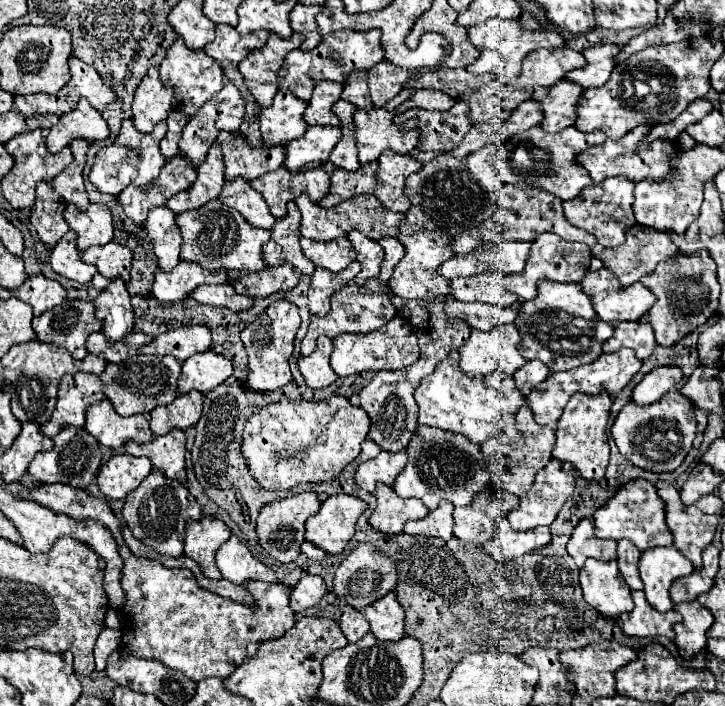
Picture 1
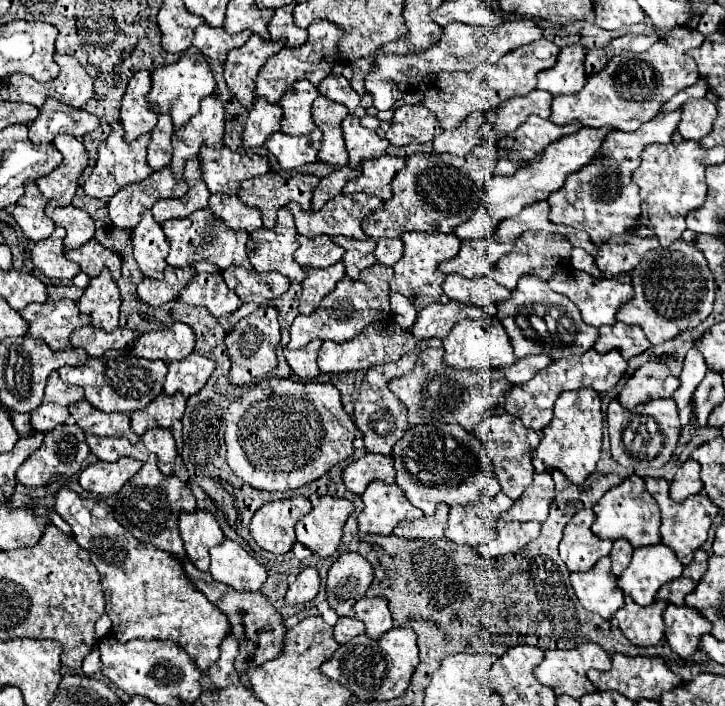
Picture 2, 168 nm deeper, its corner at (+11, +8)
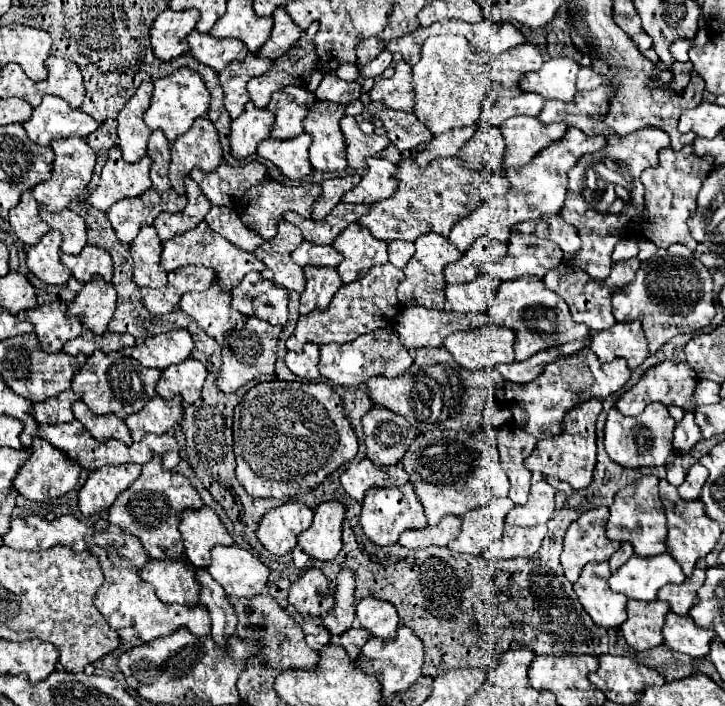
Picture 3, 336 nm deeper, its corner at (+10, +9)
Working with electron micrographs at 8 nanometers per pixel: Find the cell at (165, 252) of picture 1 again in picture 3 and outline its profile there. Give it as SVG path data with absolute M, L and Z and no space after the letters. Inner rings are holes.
M152 225L140 227L140 233L130 243L130 253L134 259L134 281L140 287L162 287L166 285L166 271L160 267L162 241Z

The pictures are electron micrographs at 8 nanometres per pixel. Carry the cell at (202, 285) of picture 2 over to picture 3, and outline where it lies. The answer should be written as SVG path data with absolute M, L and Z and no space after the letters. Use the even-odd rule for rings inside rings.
M214 279L206 291L182 295L180 309L216 339L226 337L236 327L238 319L242 319L242 315L230 307L230 291L222 291L218 279Z

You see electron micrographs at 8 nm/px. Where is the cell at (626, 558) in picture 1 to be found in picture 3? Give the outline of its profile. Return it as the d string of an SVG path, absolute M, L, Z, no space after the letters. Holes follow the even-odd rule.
M620 543L620 549L608 559L608 563L610 563L610 571L616 571L618 567L622 567L630 557L632 557L632 547L630 547L630 543Z

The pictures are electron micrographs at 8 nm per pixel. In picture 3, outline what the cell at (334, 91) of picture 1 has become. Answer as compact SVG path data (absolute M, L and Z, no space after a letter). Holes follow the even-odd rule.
M282 87L280 91L276 91L272 95L272 101L268 103L268 109L276 115L276 123L270 135L280 141L302 135L302 121L306 117L306 111L310 109L310 103L314 101L316 95L306 87Z

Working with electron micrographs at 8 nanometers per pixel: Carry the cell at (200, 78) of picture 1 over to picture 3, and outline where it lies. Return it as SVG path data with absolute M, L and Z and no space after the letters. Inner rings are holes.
M184 67L168 75L166 79L154 81L152 103L144 113L144 121L150 129L162 129L168 141L174 141L176 137L180 137L190 129L194 119L202 117L208 111L208 101L210 101L210 91L206 91L206 85L202 83L202 75Z

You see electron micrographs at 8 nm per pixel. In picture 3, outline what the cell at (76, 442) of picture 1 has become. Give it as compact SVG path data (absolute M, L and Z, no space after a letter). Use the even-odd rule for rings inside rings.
M34 437L32 455L20 467L18 475L14 477L14 487L20 495L24 495L26 499L32 499L32 501L44 501L48 497L60 497L60 495L68 493L70 489L74 489L74 485L78 483L80 469L82 467L78 463L74 463L62 449L46 443L46 439L42 439L42 437Z

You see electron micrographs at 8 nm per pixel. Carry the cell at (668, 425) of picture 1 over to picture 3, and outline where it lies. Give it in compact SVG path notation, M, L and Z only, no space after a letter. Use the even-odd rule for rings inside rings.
M650 403L646 411L636 417L624 417L616 407L610 409L604 429L606 453L612 461L622 467L660 467L666 465L666 459L674 451L672 431L676 421L670 417L668 409L662 403Z

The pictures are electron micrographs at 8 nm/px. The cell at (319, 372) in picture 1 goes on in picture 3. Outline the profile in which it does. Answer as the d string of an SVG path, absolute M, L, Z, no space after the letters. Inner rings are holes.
M306 343L306 347L296 353L296 351L288 351L286 353L286 367L298 375L300 379L318 379L318 345L316 343Z

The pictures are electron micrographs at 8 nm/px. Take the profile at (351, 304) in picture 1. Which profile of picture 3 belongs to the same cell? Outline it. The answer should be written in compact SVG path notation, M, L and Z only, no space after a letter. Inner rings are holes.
M392 263L376 265L372 267L366 277L358 279L356 283L342 285L338 289L338 295L330 301L330 307L326 311L314 311L310 315L300 315L296 331L286 341L286 347L290 351L302 351L302 347L312 341L316 345L324 343L350 343L358 335L372 333L378 327L386 327L392 323L394 315L398 313L398 299L396 299L396 287L404 279L404 273L396 269Z

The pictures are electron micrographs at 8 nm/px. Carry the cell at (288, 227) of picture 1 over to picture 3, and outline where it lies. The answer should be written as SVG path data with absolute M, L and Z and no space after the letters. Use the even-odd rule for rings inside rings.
M280 221L276 237L264 241L254 255L266 265L262 271L264 279L300 293L304 289L304 271L290 257L298 243L302 243L302 231L288 221Z

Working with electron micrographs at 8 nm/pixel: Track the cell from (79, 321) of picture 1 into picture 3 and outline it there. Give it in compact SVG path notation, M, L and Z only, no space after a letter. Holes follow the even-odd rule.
M64 301L20 311L18 319L34 325L40 347L48 353L58 353L68 339L74 339L82 333L82 321L74 315L68 315L68 305Z

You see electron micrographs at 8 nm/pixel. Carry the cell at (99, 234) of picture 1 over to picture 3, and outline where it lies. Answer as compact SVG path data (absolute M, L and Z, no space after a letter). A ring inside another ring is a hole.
M40 207L40 217L56 231L62 233L62 253L78 255L82 247L86 245L86 225L80 215L76 215L70 209L64 211L48 211L46 207Z

